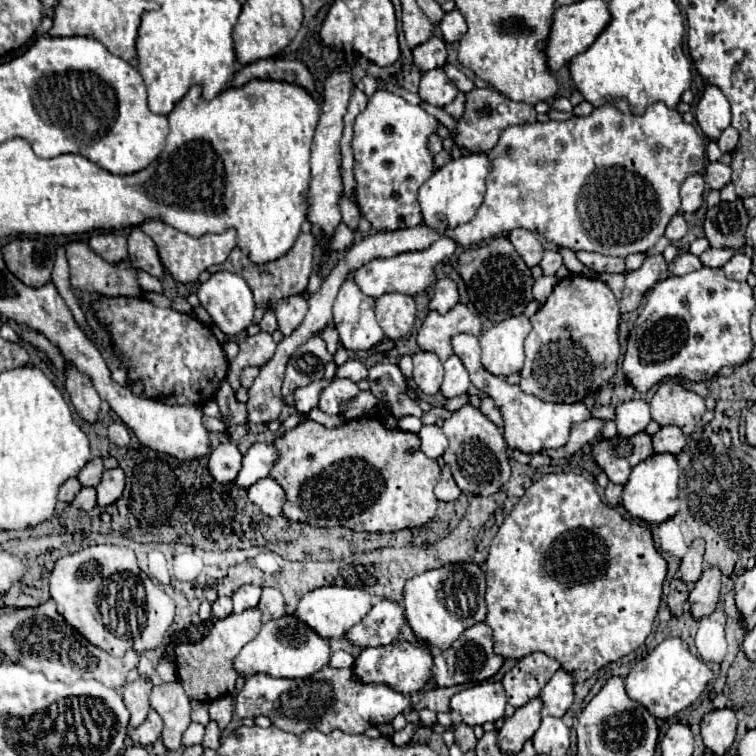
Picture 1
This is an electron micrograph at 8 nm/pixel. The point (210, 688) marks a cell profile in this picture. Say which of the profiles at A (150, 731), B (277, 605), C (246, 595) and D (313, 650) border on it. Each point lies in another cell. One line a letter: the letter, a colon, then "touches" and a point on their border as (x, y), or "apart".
A: apart
B: touches (261, 614)
C: touches (245, 610)
D: touches (239, 651)

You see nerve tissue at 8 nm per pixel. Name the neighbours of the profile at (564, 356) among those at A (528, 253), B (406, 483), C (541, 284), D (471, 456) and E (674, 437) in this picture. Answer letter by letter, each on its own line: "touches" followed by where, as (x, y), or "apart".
A: apart
B: apart
C: touches (550, 293)
D: apart
E: apart

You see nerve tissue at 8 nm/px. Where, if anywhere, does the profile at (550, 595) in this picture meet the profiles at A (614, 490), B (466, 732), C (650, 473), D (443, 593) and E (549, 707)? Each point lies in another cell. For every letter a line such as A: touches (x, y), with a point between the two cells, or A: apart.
A: touches (606, 502)
B: apart
C: touches (629, 518)
D: touches (485, 592)
E: touches (569, 673)

